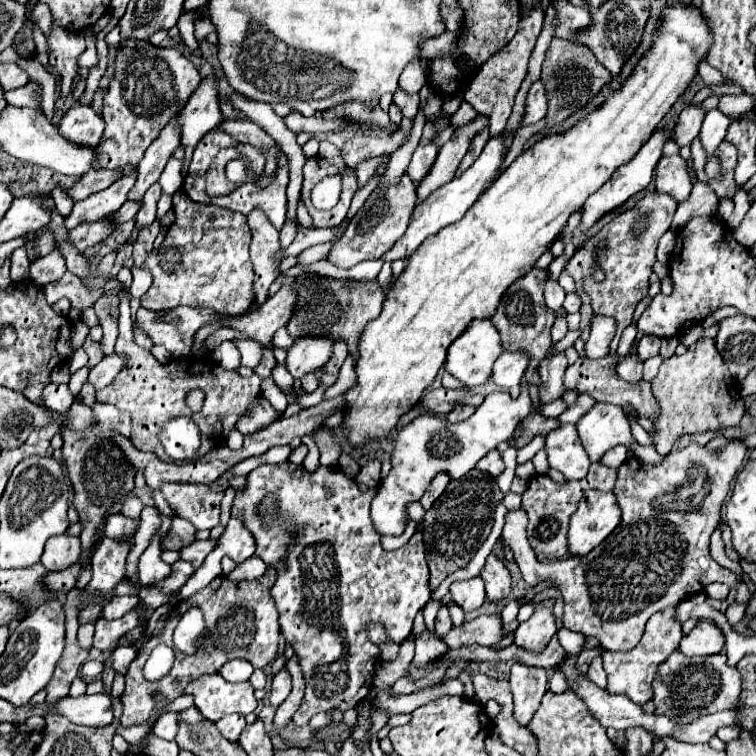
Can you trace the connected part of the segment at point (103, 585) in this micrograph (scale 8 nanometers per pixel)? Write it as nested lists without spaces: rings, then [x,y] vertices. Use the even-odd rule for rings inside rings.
[[[102,539],[100,547],[92,555],[92,581],[86,587],[88,591],[100,591],[108,595],[112,587],[116,587],[124,579],[126,557],[130,553],[132,543],[118,543],[114,539]]]

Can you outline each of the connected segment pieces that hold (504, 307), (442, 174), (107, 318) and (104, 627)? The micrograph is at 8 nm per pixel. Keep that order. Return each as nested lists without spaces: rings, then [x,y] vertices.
[[[532,269],[528,275],[524,275],[522,279],[518,279],[514,285],[508,287],[508,291],[504,293],[504,297],[496,309],[496,315],[492,317],[492,323],[502,337],[504,351],[526,349],[526,353],[530,353],[530,369],[526,369],[524,379],[522,379],[522,383],[528,383],[528,387],[530,385],[536,385],[536,387],[542,385],[540,377],[538,377],[538,365],[548,353],[550,329],[554,325],[554,315],[546,307],[544,295],[542,295],[544,281],[546,281],[546,271]]]
[[[478,115],[474,121],[470,121],[470,125],[464,125],[462,129],[454,129],[452,137],[440,147],[440,153],[438,153],[438,159],[434,163],[434,167],[430,169],[428,177],[418,185],[418,201],[424,201],[434,189],[438,189],[440,185],[448,183],[462,157],[466,155],[466,151],[470,149],[470,141],[488,125],[486,121],[486,115]]]
[[[102,295],[96,303],[96,315],[100,319],[100,325],[104,329],[104,339],[102,339],[102,351],[104,355],[114,353],[114,343],[118,337],[118,297],[114,295]]]
[[[132,609],[130,613],[126,613],[126,615],[120,617],[120,619],[114,619],[114,621],[98,619],[98,621],[96,621],[96,633],[94,633],[94,647],[100,649],[100,651],[108,651],[110,645],[112,645],[120,635],[132,631],[138,623],[140,623],[140,617],[138,617],[138,611],[136,611],[136,609]]]

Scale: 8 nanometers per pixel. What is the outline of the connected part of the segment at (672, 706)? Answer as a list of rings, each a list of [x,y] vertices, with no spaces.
[[[674,651],[660,667],[654,677],[654,703],[656,713],[666,715],[676,723],[690,723],[696,717],[716,713],[722,709],[736,709],[740,701],[740,673],[736,667],[726,665],[726,655],[710,657],[684,657]]]

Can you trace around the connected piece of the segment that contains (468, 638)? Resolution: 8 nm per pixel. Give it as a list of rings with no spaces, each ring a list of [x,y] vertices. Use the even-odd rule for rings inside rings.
[[[480,615],[472,621],[462,623],[460,627],[452,627],[442,641],[448,649],[460,649],[466,645],[494,645],[502,639],[502,619],[500,615]]]

